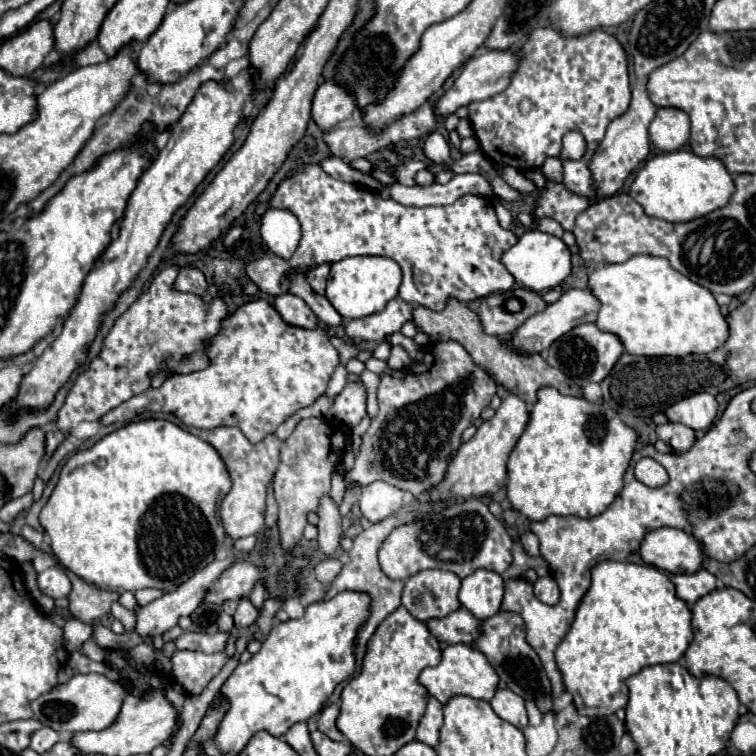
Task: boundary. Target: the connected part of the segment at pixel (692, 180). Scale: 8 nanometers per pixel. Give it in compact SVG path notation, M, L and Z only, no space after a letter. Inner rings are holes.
M688 150L658 154L648 160L636 174L630 196L644 208L648 216L668 222L690 222L726 206L734 194L732 174L718 158L700 158Z

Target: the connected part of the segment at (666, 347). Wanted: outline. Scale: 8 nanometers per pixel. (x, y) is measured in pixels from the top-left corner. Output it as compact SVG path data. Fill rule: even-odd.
M636 254L622 264L606 264L602 268L596 268L588 276L588 288L600 302L596 326L602 332L616 334L628 354L636 356L708 354L716 350L720 344L724 344L728 338L726 318L720 314L720 306L716 304L712 292L676 272L666 258Z

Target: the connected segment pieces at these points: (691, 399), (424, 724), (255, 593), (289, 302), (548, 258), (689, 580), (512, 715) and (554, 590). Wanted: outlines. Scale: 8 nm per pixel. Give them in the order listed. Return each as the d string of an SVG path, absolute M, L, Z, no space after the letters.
M698 392L692 394L666 410L666 418L670 422L680 422L692 430L706 430L712 426L718 414L718 402L712 394Z
M430 698L426 714L422 716L422 720L418 724L416 740L420 740L420 742L424 742L424 744L434 748L438 744L440 726L442 726L442 704L436 698Z
M256 584L252 590L249 599L258 611L261 610L263 603L267 597L267 592L262 584Z
M294 294L276 296L272 306L276 306L276 312L290 326L300 326L300 328L316 328L318 326L316 314L308 308L308 304L302 298L298 298Z
M526 230L518 238L518 242L502 254L500 262L514 276L514 280L518 284L522 284L524 288L530 288L534 292L554 288L570 274L570 250L568 250L568 246L560 238L556 238L552 234L544 234L540 230Z
M698 570L696 574L676 574L672 576L676 586L676 596L686 604L694 604L704 594L716 590L716 578L708 570Z
M496 690L494 698L490 700L492 710L506 722L514 724L516 728L526 728L528 726L528 714L524 708L524 700L514 694L512 690Z
M544 576L544 578L538 578L534 582L534 594L538 600L542 600L544 604L556 604L558 598L560 598L560 590L558 590L558 584L552 576Z

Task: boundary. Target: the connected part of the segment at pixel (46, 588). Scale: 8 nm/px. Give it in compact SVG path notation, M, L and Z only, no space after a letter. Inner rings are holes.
M52 566L38 574L38 588L50 598L64 598L70 594L70 580L62 566Z

